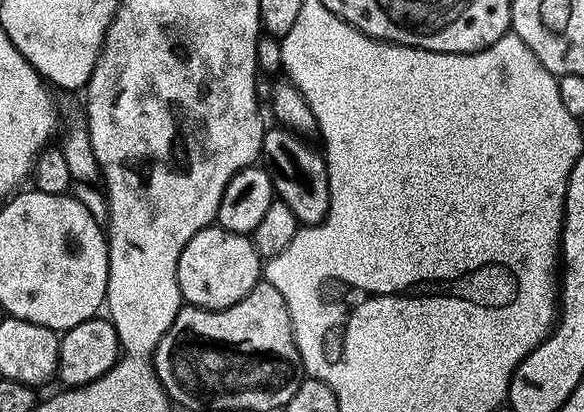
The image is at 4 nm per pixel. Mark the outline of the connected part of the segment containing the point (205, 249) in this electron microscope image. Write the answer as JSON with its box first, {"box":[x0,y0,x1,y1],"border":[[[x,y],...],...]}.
{"box":[176,227,262,309],"border":[[[219,227],[200,229],[182,247],[176,272],[180,296],[197,309],[225,309],[242,300],[262,280],[262,259],[251,236]]]}

